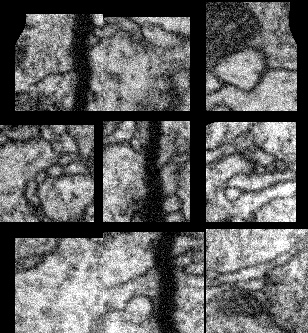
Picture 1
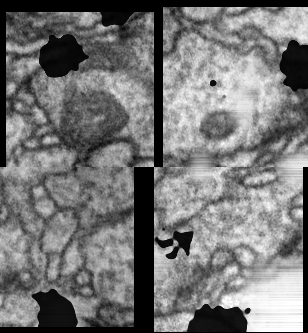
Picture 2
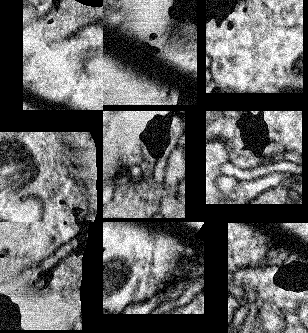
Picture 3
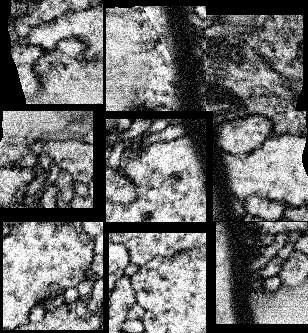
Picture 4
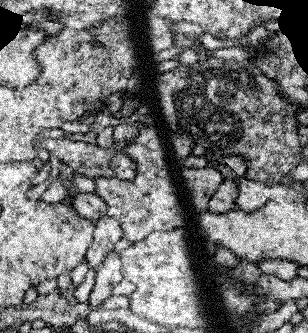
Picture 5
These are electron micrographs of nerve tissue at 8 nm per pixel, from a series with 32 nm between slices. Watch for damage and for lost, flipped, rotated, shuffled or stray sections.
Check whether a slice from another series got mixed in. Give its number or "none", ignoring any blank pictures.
none

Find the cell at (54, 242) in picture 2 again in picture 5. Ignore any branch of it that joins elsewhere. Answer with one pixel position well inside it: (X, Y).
(108, 233)

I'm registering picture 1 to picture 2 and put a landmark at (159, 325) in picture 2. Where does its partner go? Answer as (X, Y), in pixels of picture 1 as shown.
(57, 83)

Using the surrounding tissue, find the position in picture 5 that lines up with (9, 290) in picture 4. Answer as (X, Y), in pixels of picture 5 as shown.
(2, 271)

